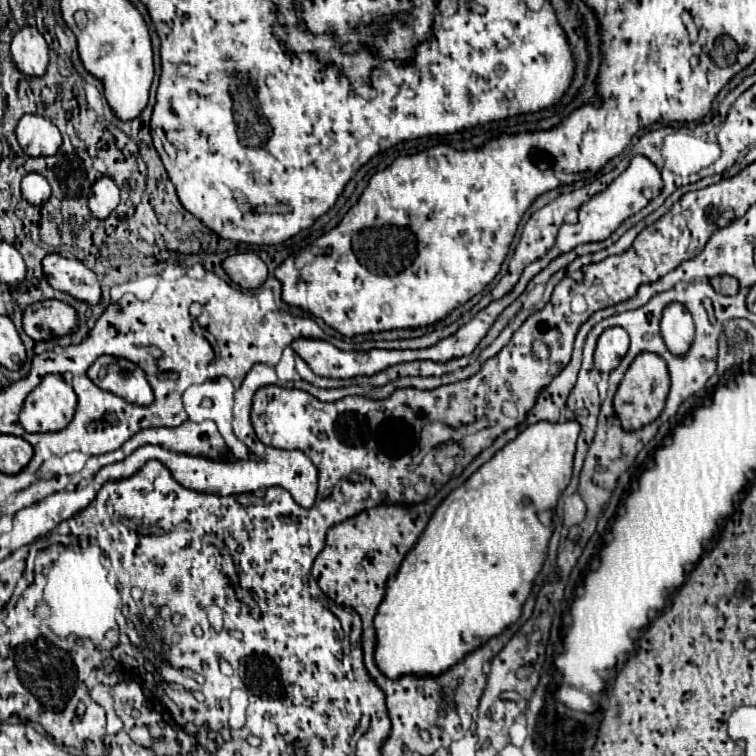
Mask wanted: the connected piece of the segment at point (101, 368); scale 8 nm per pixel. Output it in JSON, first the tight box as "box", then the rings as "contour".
{"box":[87,355,153,405],"contour":[[[101,355],[89,367],[87,375],[97,387],[111,391],[117,397],[123,397],[129,403],[135,405],[153,403],[153,389],[145,373],[127,359]]]}

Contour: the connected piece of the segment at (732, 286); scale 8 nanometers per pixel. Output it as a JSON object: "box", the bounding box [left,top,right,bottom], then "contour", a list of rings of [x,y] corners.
{"box":[719,275,739,295],"contour":[[[719,275],[719,293],[723,295],[735,295],[739,289],[739,283],[731,275]]]}

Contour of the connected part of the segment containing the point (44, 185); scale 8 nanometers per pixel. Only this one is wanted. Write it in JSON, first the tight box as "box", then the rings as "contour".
{"box":[21,173,51,205],"contour":[[[27,173],[21,181],[21,191],[31,205],[43,205],[51,197],[49,181],[39,173]]]}

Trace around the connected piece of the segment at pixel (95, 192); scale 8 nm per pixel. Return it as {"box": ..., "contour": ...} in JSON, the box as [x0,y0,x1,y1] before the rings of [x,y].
{"box":[89,175,119,219],"contour":[[[103,175],[101,179],[97,179],[91,187],[89,193],[89,209],[97,219],[107,219],[109,213],[119,205],[119,187],[117,183]]]}

